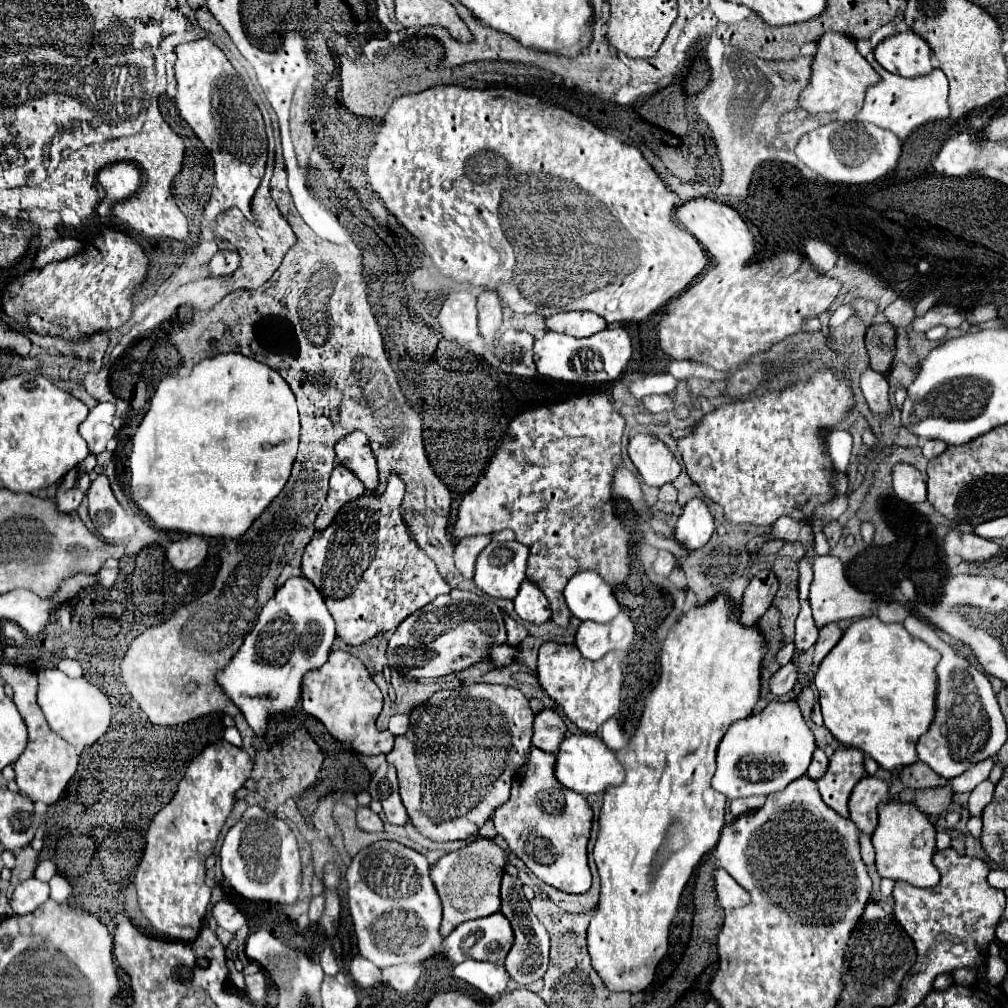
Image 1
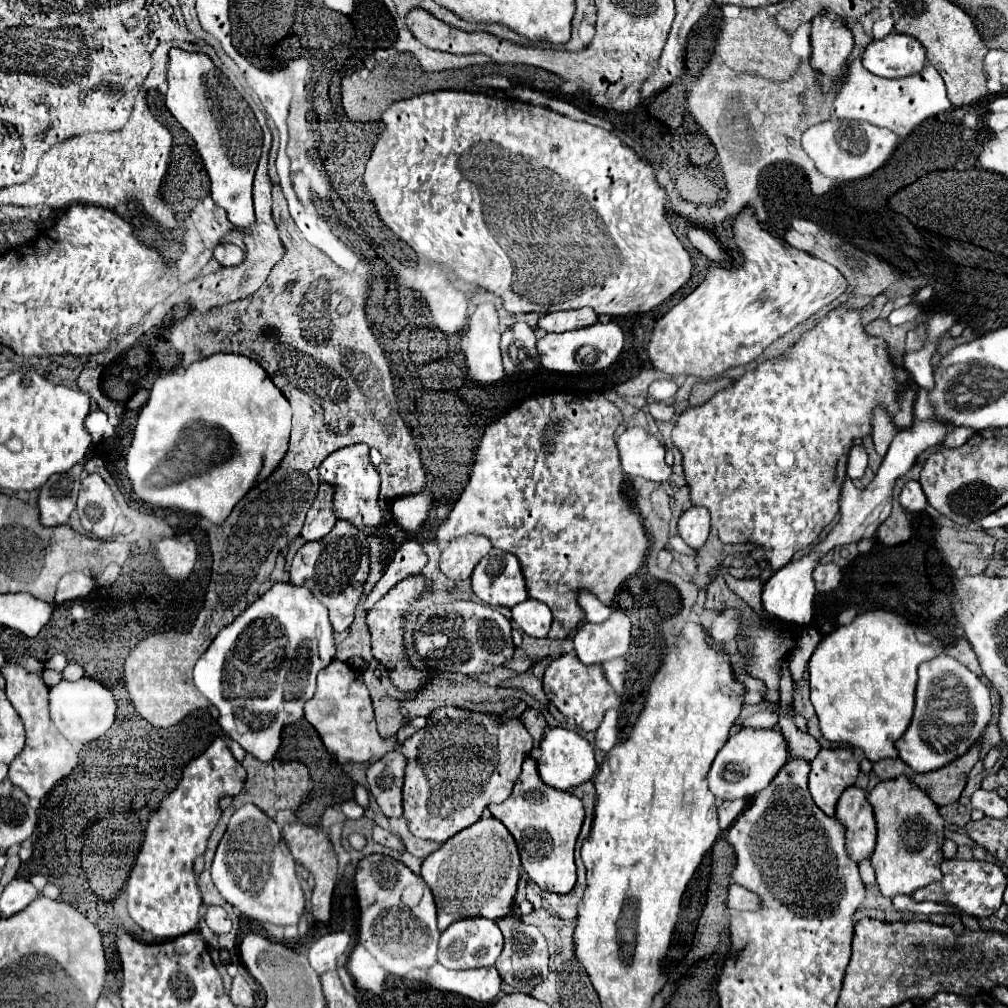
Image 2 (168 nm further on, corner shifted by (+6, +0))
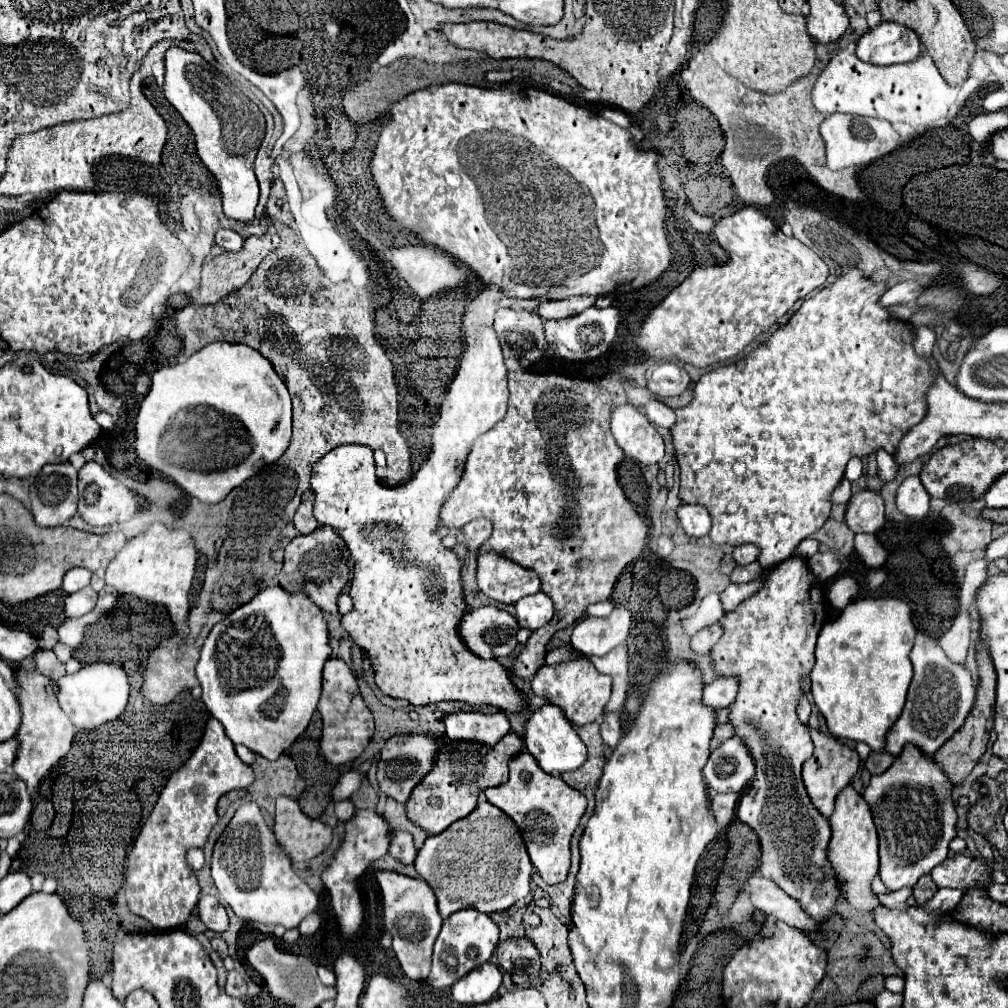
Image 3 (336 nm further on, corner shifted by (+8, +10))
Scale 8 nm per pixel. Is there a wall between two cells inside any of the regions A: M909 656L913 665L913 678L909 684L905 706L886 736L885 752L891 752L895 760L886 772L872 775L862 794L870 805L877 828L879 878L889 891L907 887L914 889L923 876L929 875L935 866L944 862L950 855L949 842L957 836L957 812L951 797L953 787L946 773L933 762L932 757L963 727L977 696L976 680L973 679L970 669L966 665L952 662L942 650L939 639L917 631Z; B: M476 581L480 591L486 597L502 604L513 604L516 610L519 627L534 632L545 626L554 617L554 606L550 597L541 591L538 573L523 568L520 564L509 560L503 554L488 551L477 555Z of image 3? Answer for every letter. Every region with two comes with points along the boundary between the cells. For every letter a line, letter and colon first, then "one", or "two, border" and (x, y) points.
A: two, border (895, 756), (909, 743), (931, 758)
B: two, border (541, 591), (524, 595), (513, 604)

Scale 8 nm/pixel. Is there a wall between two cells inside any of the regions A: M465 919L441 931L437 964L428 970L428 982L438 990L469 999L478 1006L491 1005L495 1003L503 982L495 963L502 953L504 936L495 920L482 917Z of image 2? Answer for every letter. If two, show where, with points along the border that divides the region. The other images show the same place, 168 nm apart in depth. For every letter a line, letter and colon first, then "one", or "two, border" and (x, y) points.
A: two, border (437, 963), (452, 969), (494, 966)

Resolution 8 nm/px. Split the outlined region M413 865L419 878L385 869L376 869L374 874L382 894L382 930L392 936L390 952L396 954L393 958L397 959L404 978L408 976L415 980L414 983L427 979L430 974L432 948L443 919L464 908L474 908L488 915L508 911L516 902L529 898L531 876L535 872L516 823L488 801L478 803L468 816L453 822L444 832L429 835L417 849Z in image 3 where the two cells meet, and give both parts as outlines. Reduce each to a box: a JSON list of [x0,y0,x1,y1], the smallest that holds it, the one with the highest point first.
[[413,801,535,919],[374,869,443,983]]

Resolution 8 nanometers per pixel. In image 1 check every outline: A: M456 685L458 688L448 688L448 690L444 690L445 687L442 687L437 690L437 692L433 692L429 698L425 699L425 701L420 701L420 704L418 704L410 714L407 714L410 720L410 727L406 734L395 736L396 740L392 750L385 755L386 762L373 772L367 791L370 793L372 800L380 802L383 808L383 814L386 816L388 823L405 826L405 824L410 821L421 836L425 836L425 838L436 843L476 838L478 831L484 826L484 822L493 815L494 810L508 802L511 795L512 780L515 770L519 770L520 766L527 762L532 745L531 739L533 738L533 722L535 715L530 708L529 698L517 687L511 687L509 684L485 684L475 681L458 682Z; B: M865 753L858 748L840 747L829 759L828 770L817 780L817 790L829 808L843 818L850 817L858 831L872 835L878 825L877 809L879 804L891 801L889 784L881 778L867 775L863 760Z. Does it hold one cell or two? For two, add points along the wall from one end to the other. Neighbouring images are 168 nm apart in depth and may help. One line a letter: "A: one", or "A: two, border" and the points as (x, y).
A: two, border (386, 761), (395, 770), (399, 798), (409, 820)
B: two, border (866, 775), (851, 790), (847, 804), (849, 816)

